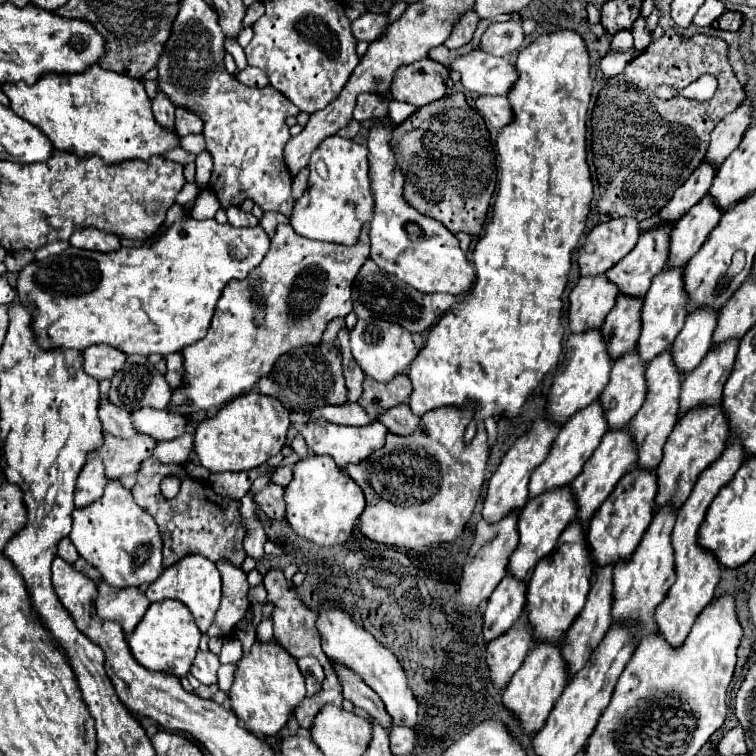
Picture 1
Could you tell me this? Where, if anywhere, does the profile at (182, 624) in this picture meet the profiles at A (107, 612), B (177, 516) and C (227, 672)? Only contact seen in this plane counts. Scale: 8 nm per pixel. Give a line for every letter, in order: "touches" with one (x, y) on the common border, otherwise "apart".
A: touches (140, 619)
B: apart
C: apart

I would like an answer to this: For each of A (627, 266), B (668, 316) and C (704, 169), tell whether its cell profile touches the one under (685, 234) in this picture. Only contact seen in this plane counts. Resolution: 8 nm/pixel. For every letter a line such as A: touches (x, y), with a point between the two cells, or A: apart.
A: touches (670, 243)
B: touches (676, 265)
C: touches (690, 208)

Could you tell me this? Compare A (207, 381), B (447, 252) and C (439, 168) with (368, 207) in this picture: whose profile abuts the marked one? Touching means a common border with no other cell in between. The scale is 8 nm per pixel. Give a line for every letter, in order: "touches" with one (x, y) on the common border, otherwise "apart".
A: touches (327, 240)
B: touches (371, 184)
C: apart

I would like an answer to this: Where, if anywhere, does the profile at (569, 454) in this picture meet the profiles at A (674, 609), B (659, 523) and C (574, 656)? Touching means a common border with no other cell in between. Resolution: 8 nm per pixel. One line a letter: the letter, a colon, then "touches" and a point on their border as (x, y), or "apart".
A: apart
B: apart
C: apart

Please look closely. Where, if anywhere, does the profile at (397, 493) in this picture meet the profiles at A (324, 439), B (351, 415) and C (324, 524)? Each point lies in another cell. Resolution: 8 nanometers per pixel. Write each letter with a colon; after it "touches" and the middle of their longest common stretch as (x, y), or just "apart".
A: touches (370, 455)
B: apart
C: touches (362, 492)

